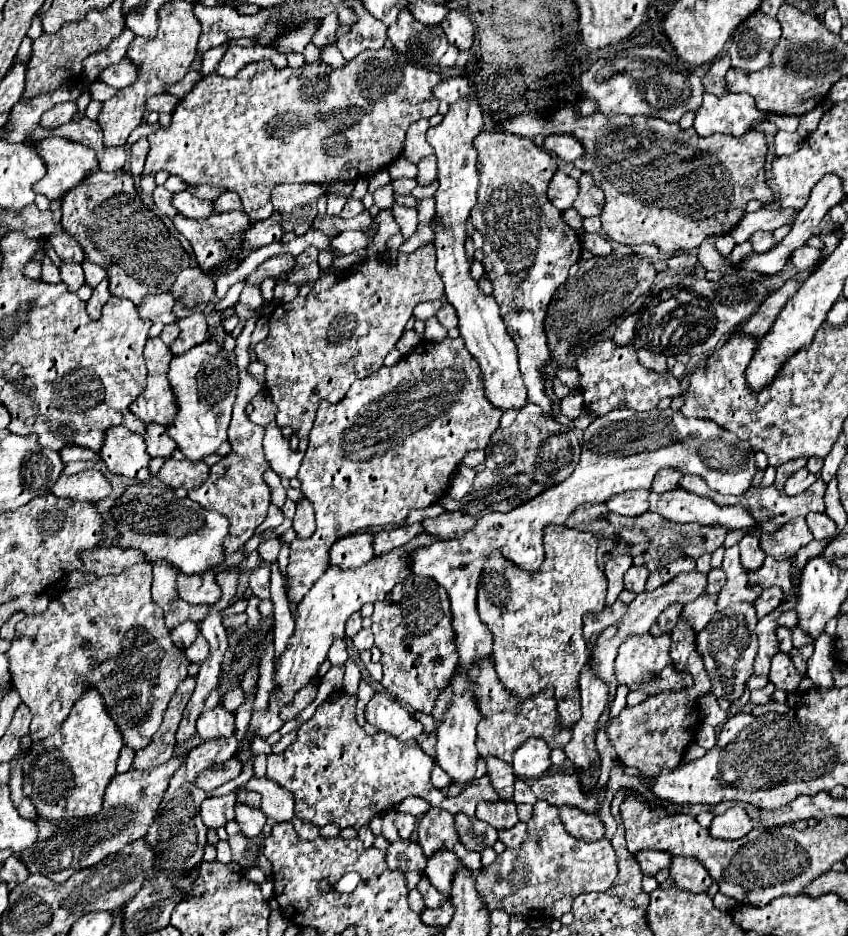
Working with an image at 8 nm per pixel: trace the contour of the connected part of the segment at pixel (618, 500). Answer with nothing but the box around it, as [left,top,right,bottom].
[605,489,651,517]

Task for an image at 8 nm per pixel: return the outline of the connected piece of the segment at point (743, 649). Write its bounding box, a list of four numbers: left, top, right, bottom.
[697,603,757,701]

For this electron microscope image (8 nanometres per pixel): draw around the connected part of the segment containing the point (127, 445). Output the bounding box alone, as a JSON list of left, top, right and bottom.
[99,427,151,481]

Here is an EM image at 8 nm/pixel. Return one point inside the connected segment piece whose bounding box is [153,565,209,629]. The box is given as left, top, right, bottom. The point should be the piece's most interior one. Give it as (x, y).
(165, 595)

